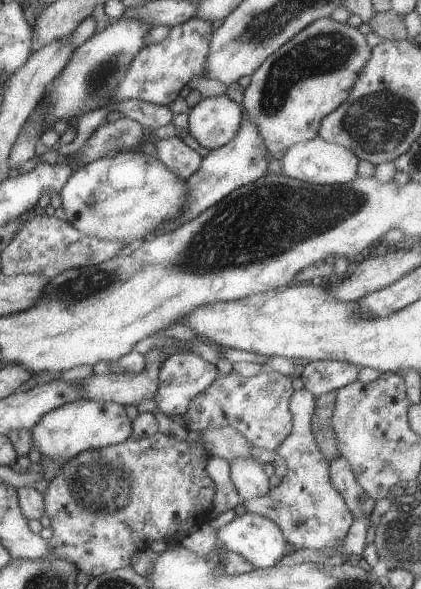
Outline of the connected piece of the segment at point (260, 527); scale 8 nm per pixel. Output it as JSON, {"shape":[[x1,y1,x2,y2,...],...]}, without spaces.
{"shape":[[247,511,241,516,235,518,217,531,219,544,225,548,239,553,247,561,253,564,255,568,269,568,277,566,277,563,287,555,287,541,281,528,271,519,263,515,249,513]]}

